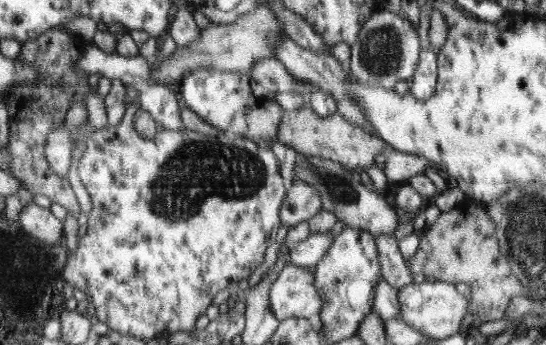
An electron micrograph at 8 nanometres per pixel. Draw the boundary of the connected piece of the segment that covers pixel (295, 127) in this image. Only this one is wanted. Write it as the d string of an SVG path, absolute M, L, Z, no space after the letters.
M310 103L298 110L284 112L280 126L278 126L276 142L294 148L298 155L314 155L334 159L351 170L353 168L367 170L375 165L374 160L380 154L385 154L389 149L387 142L380 135L374 135L374 133L366 131L364 127L348 121L340 112L321 118Z

